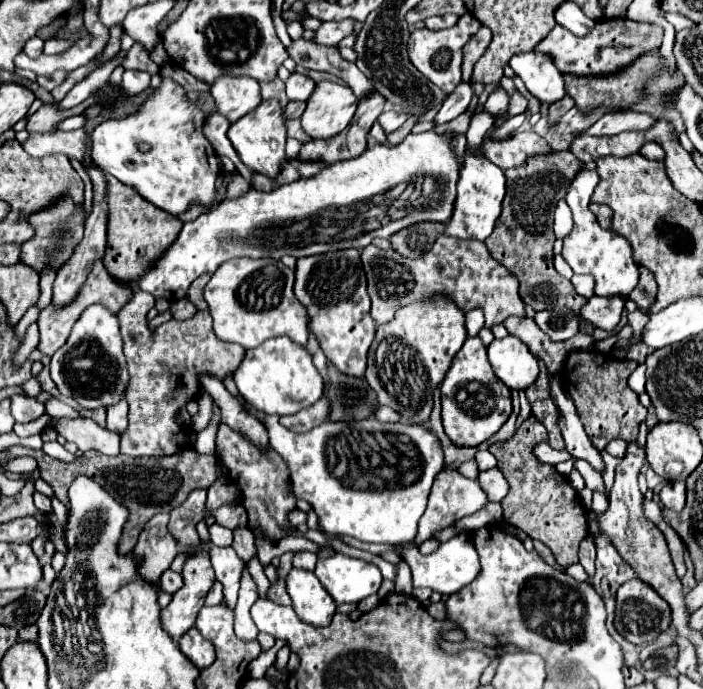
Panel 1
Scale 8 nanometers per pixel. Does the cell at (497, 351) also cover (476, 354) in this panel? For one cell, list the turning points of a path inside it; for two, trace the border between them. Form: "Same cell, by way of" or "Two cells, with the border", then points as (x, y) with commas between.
Two cells, with the border (487, 346), (487, 356), (496, 377), (504, 385), (507, 385), (507, 388), (510, 390)

